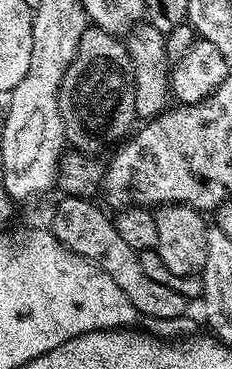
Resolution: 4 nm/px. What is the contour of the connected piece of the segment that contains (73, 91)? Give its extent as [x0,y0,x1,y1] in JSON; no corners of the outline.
[59,27,138,154]

